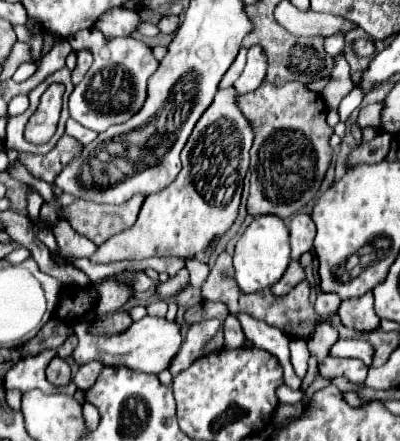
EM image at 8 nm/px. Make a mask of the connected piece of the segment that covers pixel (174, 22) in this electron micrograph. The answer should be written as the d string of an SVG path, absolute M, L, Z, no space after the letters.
M165 16L157 26L163 34L173 34L179 28L179 16Z

